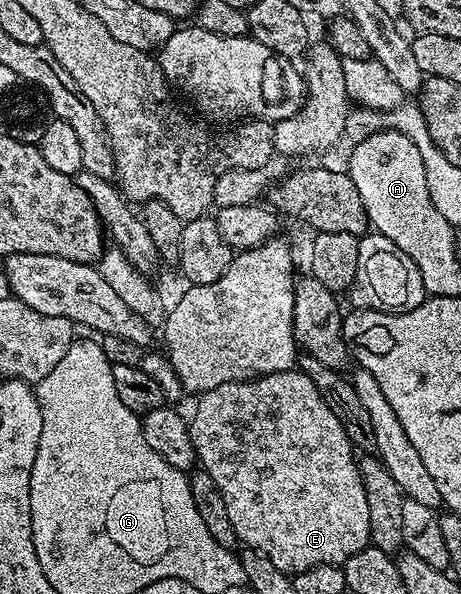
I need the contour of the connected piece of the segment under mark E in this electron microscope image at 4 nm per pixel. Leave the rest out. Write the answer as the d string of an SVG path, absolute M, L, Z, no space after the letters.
M300 370L288 372L272 372L270 376L258 376L251 380L236 380L227 382L223 386L215 386L215 390L207 390L196 397L197 405L193 408L193 417L188 417L191 442L197 451L197 459L200 467L219 486L219 494L223 494L223 502L227 506L227 518L231 518L231 526L235 526L235 534L238 541L244 547L253 548L256 552L262 552L279 570L290 574L296 574L303 570L311 570L320 564L344 565L351 554L359 554L359 550L370 547L369 519L367 518L367 490L363 490L363 478L361 477L361 465L358 457L353 457L354 441L347 438L347 430L343 430L343 422L327 406L323 394L315 390L315 382L307 378L307 374Z

